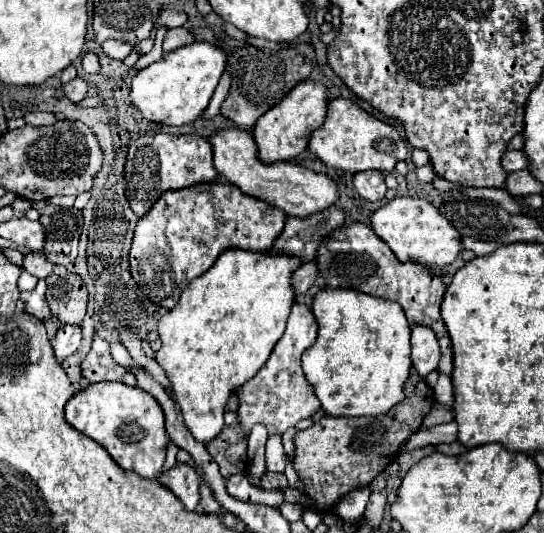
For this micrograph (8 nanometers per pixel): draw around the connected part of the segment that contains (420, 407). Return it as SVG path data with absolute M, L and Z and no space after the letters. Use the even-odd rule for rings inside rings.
M414 365L408 381L404 383L404 393L404 401L392 407L386 415L350 419L326 415L310 429L296 433L294 469L300 473L300 479L308 489L308 497L316 507L330 511L344 493L368 485L396 459L394 455L398 453L400 445L422 427L422 419L432 409L436 399L434 389L414 371Z

